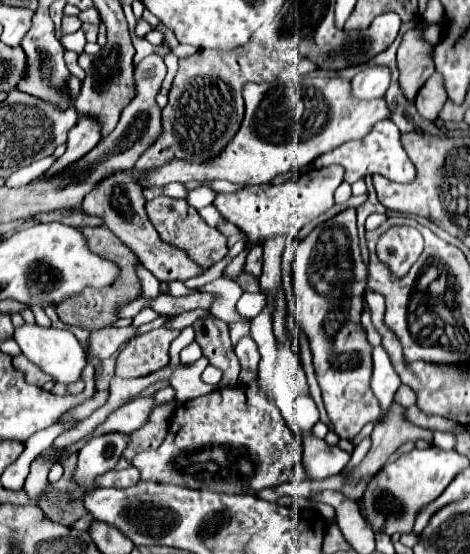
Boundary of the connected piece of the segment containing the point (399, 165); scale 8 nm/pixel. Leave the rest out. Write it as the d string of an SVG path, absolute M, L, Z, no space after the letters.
M384 120L384 122L378 122L372 132L364 138L364 140L352 140L348 144L342 144L340 148L334 148L332 152L326 152L324 156L318 156L314 160L314 166L316 168L322 168L322 166L330 166L330 164L340 164L344 168L344 180L348 184L354 184L356 180L364 178L364 176L373 174L382 174L386 176L388 180L394 180L394 182L412 182L414 180L414 164L410 162L410 158L406 156L404 148L402 148L402 142L400 142L400 130L396 128L394 122L390 120Z

